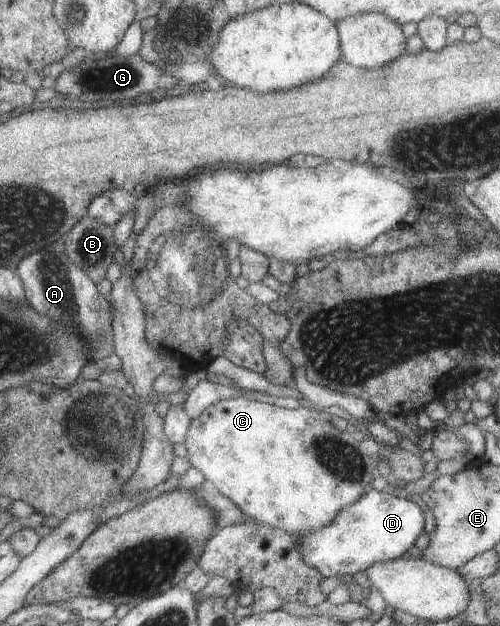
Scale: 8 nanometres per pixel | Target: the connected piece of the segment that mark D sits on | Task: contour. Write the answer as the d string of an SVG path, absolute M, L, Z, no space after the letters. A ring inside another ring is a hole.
M369 489L364 492L355 502L341 509L336 517L323 525L321 529L314 530L314 533L303 533L295 539L301 547L303 560L311 567L315 567L322 576L341 577L345 574L352 575L359 570L370 567L379 561L390 561L399 558L410 546L413 546L415 538L423 530L423 514L416 503L408 498L400 499L391 494L390 490L375 491Z

